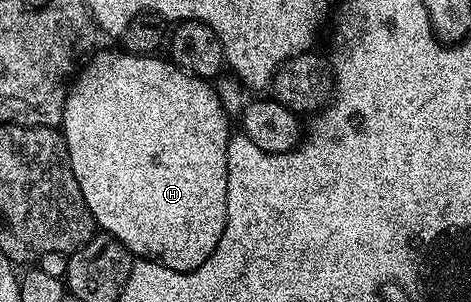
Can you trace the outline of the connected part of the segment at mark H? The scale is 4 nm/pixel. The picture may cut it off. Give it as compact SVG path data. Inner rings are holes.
M111 49L105 50L104 53L96 52L74 74L73 80L70 82L67 98L63 104L61 132L69 151L73 175L81 187L81 195L93 215L96 226L102 232L110 233L112 237L117 238L136 258L144 261L155 261L173 273L188 273L201 267L201 263L205 263L205 259L209 259L209 255L213 255L213 251L223 234L224 181L227 175L227 142L229 140L227 113L223 110L218 95L211 90L212 82L210 80L194 77L192 73L187 73L184 69L179 68L174 61L170 59L162 61L159 55L118 52L114 53Z

